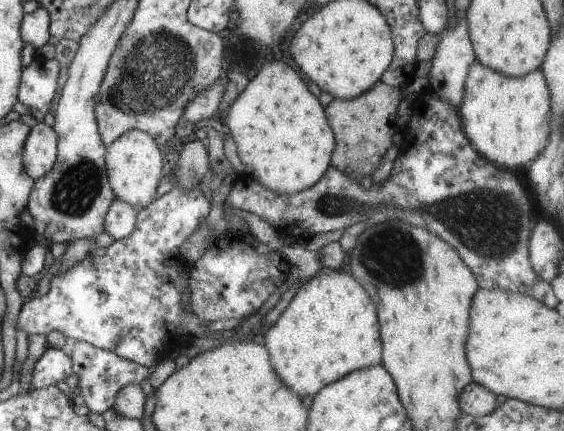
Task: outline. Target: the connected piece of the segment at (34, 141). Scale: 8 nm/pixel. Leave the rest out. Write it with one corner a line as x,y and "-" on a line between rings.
42,121
30,128
22,149
22,166
35,181
53,167
56,158
57,136
51,126

